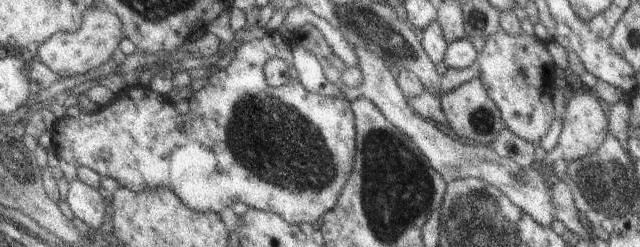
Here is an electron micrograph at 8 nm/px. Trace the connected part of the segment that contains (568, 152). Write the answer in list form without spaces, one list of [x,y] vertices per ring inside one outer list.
[[[570,92],[566,98],[565,116],[562,118],[563,128],[559,135],[556,146],[546,152],[545,158],[540,163],[534,163],[533,166],[540,170],[546,164],[552,164],[556,160],[571,161],[581,157],[593,154],[605,141],[609,134],[607,129],[609,119],[605,115],[597,97],[592,96],[590,92],[574,93]]]

